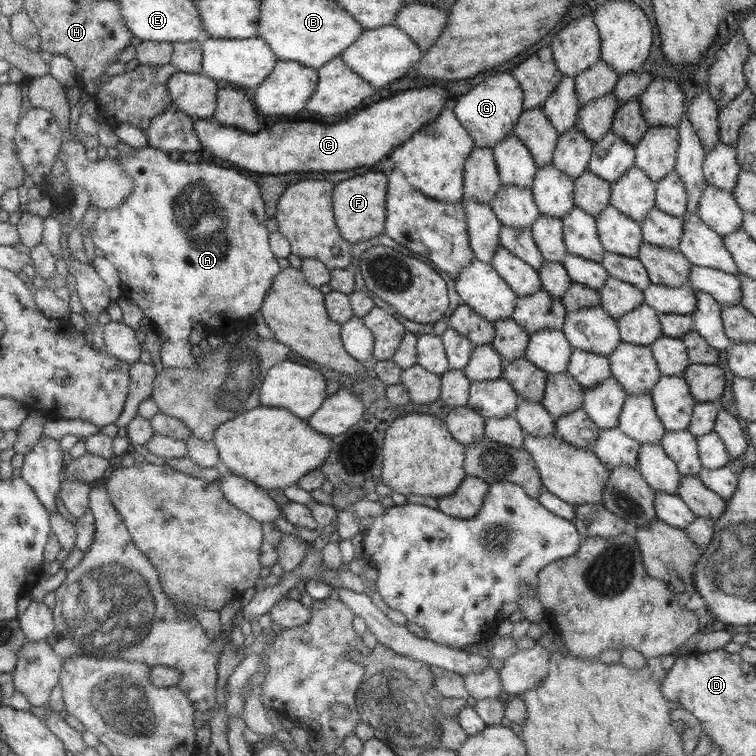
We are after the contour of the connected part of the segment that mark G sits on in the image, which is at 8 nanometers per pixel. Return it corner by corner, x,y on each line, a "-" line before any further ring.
511,71
488,75
485,80
475,85
466,94
455,98
454,105
454,114
462,126
466,127
475,147
491,150
514,132
522,111
524,111
523,90

